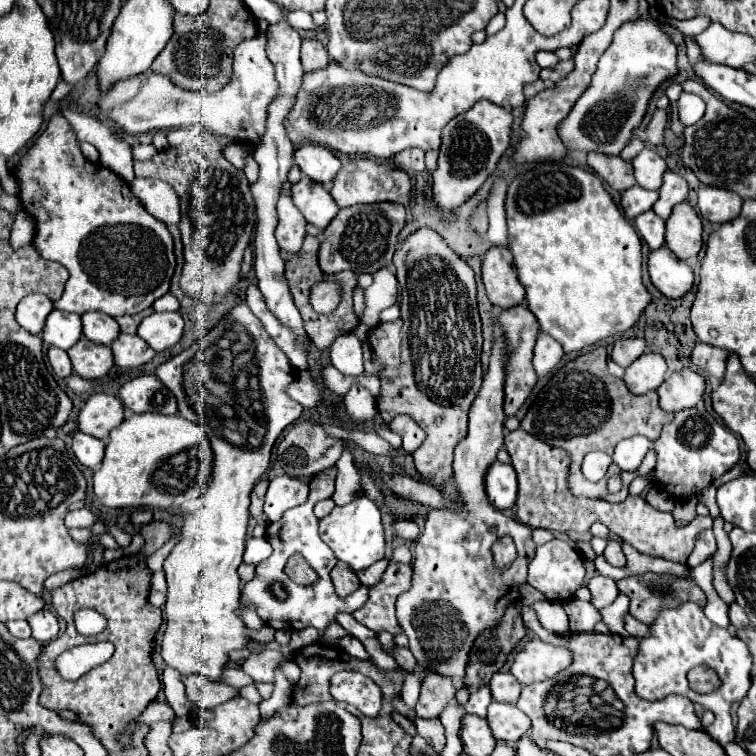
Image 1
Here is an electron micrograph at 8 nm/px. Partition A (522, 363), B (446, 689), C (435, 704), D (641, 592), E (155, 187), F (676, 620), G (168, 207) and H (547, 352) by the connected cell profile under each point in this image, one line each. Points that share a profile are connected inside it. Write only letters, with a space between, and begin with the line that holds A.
A
B C
D
E G
F
H

